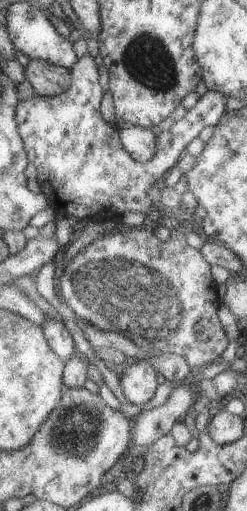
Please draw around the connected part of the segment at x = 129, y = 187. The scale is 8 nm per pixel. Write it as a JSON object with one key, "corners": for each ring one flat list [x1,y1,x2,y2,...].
{"corners":[[83,56,70,71,73,85,68,91,55,97,41,97,34,94,29,101,19,103,16,111,27,156,38,171,37,180,42,184,43,193,50,200,54,211,57,214,63,213,67,217,77,217,79,220,89,219,90,222,97,223,103,220,119,220,123,213,127,212,140,212,147,215,145,211,149,211,149,207,153,205,147,193,149,188,155,184,160,185,184,156,187,145,201,136,207,127,216,127,229,111,227,109,229,96,223,95,221,91,209,90,201,97,199,103,186,113,186,116,157,136,157,155,151,161,141,163,141,161,135,161,131,153,125,149,121,141,122,131,115,126,115,123,105,121,101,115,101,101,105,91,101,87,99,67,93,61,93,57]]}

